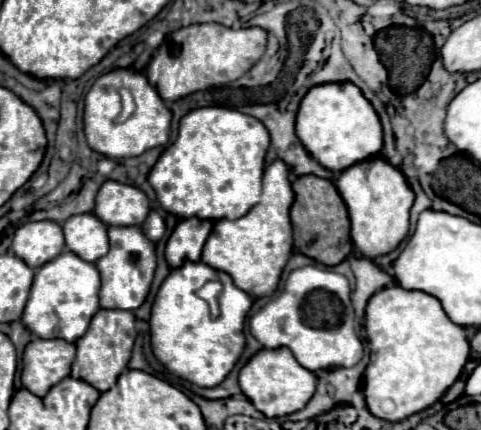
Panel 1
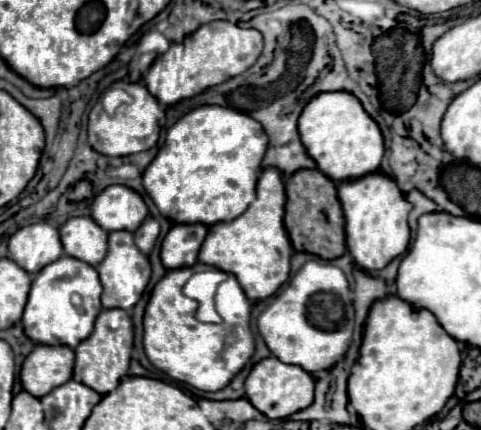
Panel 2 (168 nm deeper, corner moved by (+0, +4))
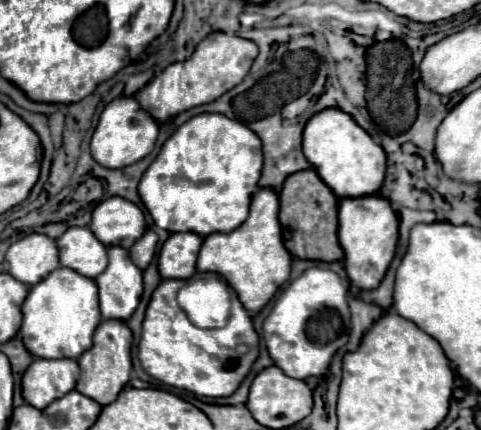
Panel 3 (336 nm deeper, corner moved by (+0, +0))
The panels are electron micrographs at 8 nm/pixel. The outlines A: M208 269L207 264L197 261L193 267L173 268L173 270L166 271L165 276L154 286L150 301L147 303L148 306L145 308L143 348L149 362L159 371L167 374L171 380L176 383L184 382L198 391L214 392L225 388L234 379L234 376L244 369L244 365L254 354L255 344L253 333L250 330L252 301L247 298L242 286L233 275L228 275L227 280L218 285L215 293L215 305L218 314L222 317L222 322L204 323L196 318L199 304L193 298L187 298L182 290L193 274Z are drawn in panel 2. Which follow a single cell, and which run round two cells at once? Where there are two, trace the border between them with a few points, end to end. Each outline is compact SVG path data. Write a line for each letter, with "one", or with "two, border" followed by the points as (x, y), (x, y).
A: one

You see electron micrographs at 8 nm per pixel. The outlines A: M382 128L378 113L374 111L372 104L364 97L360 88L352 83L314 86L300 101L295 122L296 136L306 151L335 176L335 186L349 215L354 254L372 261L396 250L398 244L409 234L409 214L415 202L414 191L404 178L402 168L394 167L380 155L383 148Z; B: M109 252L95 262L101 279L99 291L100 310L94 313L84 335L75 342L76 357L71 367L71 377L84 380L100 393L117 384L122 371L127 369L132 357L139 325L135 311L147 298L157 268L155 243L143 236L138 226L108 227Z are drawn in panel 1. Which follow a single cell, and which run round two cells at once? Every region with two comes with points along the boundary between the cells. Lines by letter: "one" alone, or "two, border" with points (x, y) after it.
A: two, border (379, 155), (353, 163), (344, 168), (335, 177)
B: two, border (101, 309), (121, 308), (132, 311)

